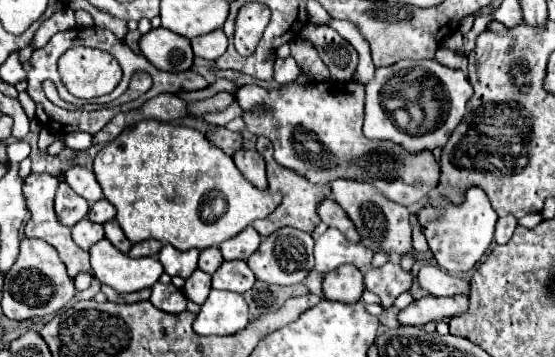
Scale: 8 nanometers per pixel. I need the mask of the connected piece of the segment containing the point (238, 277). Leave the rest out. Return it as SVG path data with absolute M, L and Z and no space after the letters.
M224 261L212 275L212 289L244 293L254 285L254 281L256 277L246 265L246 261Z

